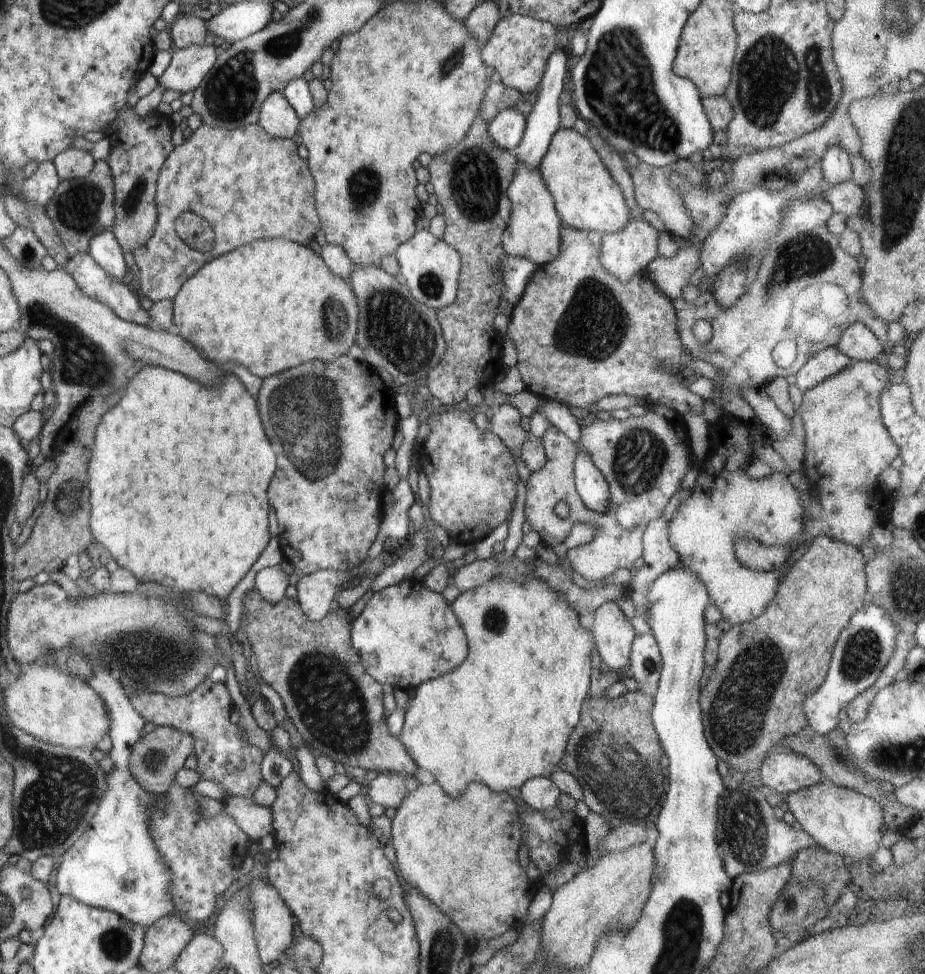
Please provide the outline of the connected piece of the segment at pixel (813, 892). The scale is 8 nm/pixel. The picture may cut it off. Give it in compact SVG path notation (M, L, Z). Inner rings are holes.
M818 845L808 846L796 854L791 862L791 875L770 906L768 922L773 931L778 930L784 934L806 930L809 923L820 922L838 903L840 890L844 892L851 884L850 880L853 872L848 864L844 863L844 857L836 853L829 853Z

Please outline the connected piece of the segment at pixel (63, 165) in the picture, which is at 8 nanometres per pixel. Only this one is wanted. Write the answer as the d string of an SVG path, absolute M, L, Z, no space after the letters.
M75 147L60 152L53 160L58 178L61 181L88 176L92 172L94 162L95 160L90 153Z

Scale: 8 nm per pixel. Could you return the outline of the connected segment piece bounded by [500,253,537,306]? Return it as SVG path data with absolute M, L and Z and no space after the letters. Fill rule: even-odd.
M506 253L506 258L500 262L500 274L504 280L503 297L515 306L522 298L530 276L534 274L537 266L534 262L526 260L526 258L516 258L512 254Z

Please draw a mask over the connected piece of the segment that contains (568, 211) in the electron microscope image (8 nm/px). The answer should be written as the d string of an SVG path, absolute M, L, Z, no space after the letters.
M560 127L538 168L546 182L546 188L554 198L556 210L566 225L576 230L588 230L601 235L616 234L628 226L631 211L624 200L624 194L588 137L575 129Z

